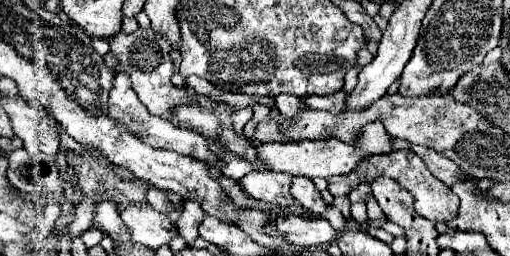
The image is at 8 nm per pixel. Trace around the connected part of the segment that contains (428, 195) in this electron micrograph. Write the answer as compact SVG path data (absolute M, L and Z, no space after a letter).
M391 151L389 155L373 155L369 159L363 159L355 167L355 171L351 171L347 175L331 177L329 179L329 191L331 191L331 195L349 195L349 191L359 187L361 183L371 183L377 177L389 177L389 179L397 181L401 187L405 187L413 195L415 211L425 219L447 223L457 215L459 197L443 181L435 179L431 175L431 171L427 169L427 165L423 163L423 159L419 159L413 151Z

